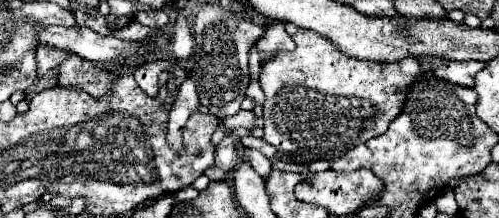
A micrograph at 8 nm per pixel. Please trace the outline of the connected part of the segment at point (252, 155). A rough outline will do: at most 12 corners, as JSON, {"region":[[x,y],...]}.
{"region":[[241,147],[239,155],[261,175],[269,177],[271,161],[257,149]]}

